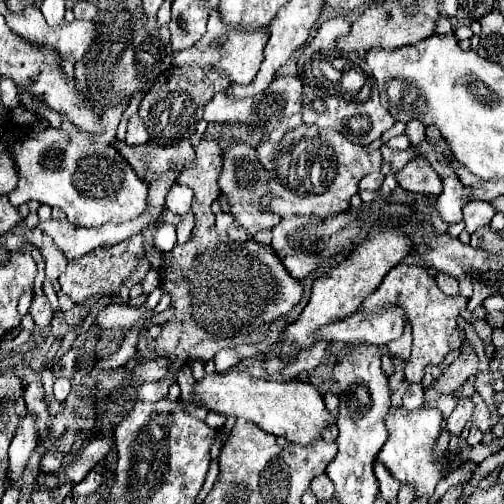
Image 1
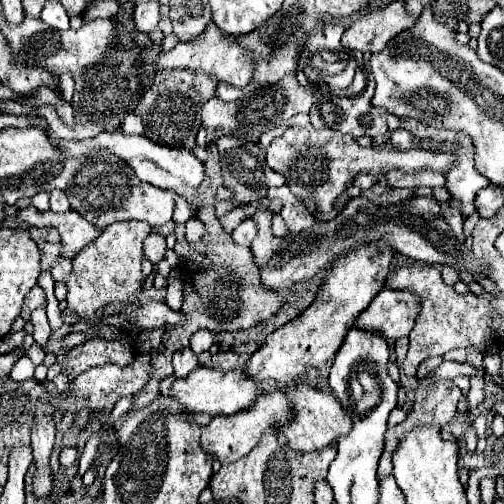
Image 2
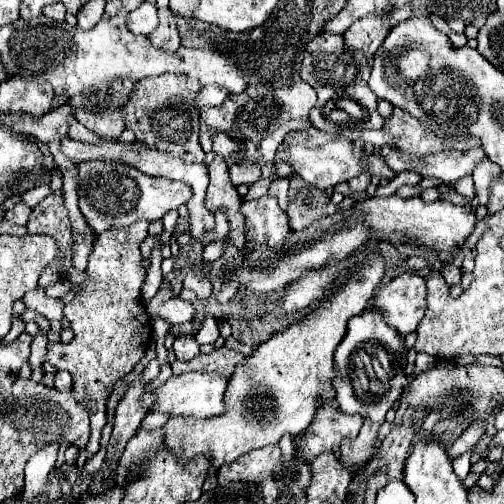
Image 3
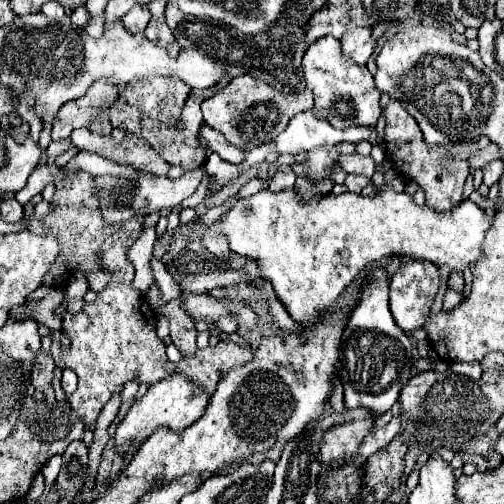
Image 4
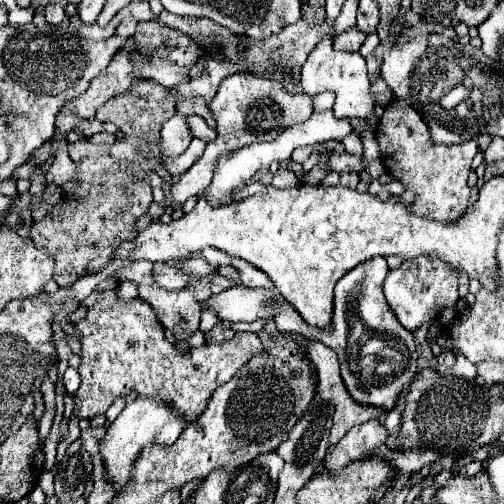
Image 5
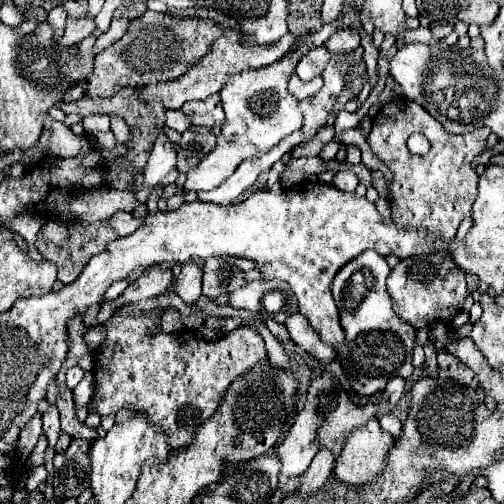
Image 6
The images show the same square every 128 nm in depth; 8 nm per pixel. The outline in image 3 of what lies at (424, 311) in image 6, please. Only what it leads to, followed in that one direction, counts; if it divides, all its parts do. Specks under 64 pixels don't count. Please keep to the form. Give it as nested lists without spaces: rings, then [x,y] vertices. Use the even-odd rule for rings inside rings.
[[[400,274],[378,290],[372,308],[380,310],[386,324],[400,336],[414,332],[426,310],[424,278],[418,274]]]

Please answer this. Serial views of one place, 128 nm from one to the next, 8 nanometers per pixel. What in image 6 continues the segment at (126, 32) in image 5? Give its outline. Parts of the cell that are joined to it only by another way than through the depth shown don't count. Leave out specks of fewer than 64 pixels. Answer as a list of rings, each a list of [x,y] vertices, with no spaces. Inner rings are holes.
[[[126,18],[112,20],[112,24],[110,24],[108,32],[104,32],[104,34],[102,34],[102,36],[96,40],[96,44],[94,44],[94,54],[102,52],[102,50],[106,50],[110,44],[118,42],[118,40],[120,40],[120,38],[126,34],[128,24],[130,24],[130,20],[126,20]]]

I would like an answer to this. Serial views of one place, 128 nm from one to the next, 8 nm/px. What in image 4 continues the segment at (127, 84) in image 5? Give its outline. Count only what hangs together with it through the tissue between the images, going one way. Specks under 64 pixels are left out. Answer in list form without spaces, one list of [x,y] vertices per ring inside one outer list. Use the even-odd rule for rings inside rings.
[[[94,82],[88,92],[64,104],[58,112],[58,118],[54,120],[52,126],[52,140],[64,140],[70,138],[70,132],[74,128],[84,128],[88,126],[102,108],[112,106],[112,102],[118,98],[118,88],[108,84],[108,82]]]

